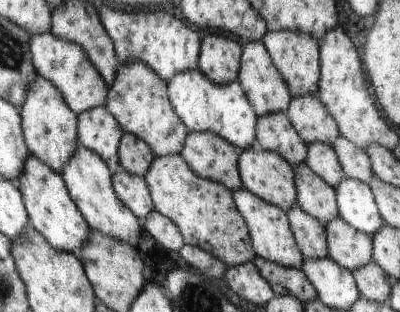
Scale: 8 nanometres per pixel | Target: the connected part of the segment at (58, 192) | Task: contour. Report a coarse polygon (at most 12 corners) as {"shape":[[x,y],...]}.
{"shape":[[29,156],[16,186],[29,225],[76,252],[90,228],[61,174]]}

